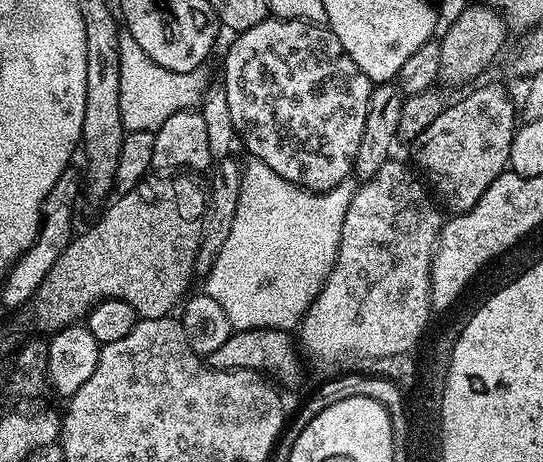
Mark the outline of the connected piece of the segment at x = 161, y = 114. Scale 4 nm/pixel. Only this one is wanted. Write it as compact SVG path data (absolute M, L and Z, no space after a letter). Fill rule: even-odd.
M125 30L120 31L120 118L126 132L136 130L157 130L172 114L193 109L201 105L202 95L208 85L208 78L202 68L191 72L166 70L136 43L136 38Z

